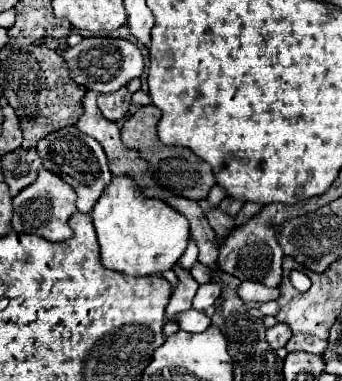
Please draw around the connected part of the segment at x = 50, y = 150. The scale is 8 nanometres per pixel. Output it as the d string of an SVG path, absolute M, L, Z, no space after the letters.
M66 127L62 131L50 133L48 137L44 137L42 141L38 141L36 151L42 159L42 165L60 175L66 183L72 183L72 187L78 193L76 199L76 207L80 213L90 213L94 203L98 201L98 197L102 195L102 191L108 187L112 173L108 169L108 161L106 161L106 153L102 149L102 145L96 139L90 139L88 135L80 133L76 127Z

